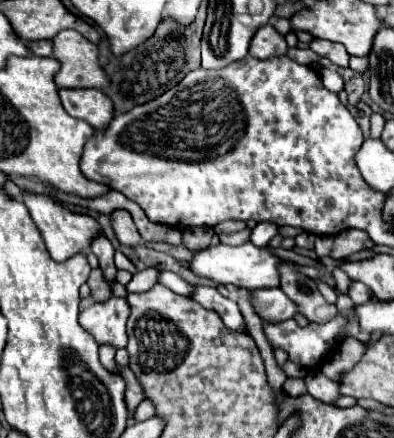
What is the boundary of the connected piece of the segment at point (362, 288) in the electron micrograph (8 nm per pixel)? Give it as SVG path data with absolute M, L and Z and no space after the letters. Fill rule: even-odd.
M352 280L350 286L348 286L348 296L352 298L354 304L364 304L366 300L372 298L372 290L370 290L366 284Z

